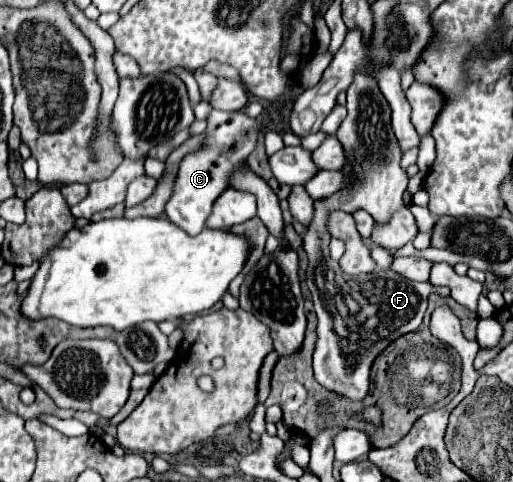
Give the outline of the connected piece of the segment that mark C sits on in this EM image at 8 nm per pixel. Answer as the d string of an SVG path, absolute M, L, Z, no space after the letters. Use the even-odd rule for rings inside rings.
M213 110L207 120L207 144L203 150L187 154L179 166L177 182L171 200L165 206L169 220L183 228L187 234L195 236L205 228L205 220L211 214L215 198L227 190L229 174L247 162L247 156L253 152L259 134L259 122L245 116L243 112L223 112Z

